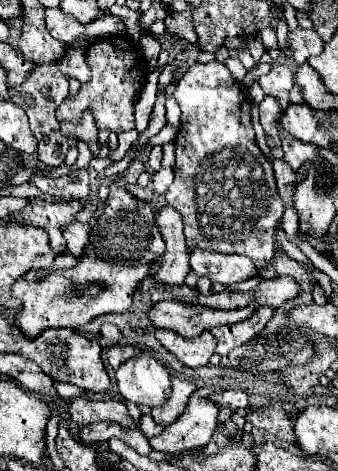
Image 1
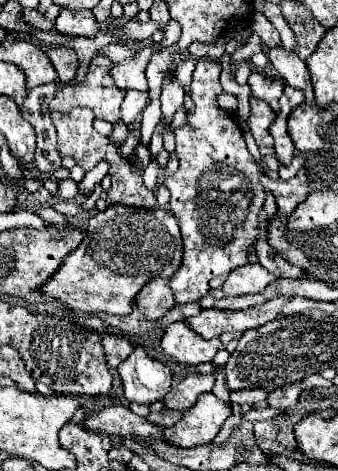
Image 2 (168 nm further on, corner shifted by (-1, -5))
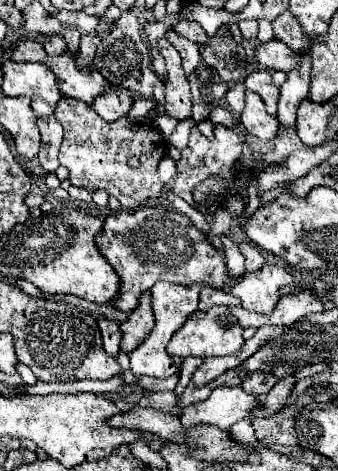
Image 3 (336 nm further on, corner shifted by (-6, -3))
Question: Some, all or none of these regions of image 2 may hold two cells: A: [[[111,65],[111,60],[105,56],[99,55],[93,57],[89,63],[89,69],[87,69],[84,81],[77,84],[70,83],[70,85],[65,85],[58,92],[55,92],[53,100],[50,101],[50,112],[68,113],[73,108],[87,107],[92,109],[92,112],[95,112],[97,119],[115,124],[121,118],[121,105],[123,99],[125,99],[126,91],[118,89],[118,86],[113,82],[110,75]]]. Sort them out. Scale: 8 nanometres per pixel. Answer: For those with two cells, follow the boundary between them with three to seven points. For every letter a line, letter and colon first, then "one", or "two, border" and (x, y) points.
A: one

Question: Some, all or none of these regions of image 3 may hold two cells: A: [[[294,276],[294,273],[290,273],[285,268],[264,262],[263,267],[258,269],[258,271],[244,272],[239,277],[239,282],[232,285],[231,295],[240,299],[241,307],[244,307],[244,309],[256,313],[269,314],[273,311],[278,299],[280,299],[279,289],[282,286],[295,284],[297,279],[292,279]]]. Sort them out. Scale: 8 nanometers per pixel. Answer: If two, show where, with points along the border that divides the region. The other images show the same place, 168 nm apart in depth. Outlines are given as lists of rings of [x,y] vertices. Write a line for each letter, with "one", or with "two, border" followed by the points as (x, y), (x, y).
A: one

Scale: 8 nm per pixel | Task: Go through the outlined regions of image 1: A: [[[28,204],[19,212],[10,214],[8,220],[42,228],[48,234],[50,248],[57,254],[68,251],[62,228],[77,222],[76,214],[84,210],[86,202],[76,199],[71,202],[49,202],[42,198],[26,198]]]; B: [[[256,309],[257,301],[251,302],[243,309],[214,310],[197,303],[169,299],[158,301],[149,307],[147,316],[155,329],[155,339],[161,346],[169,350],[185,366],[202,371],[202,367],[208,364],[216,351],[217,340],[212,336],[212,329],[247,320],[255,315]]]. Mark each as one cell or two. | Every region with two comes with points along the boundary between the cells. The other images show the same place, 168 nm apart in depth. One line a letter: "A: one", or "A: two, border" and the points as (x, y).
A: one
B: two, border (155, 329), (160, 327), (171, 329), (185, 337), (196, 336), (204, 330), (210, 331)

